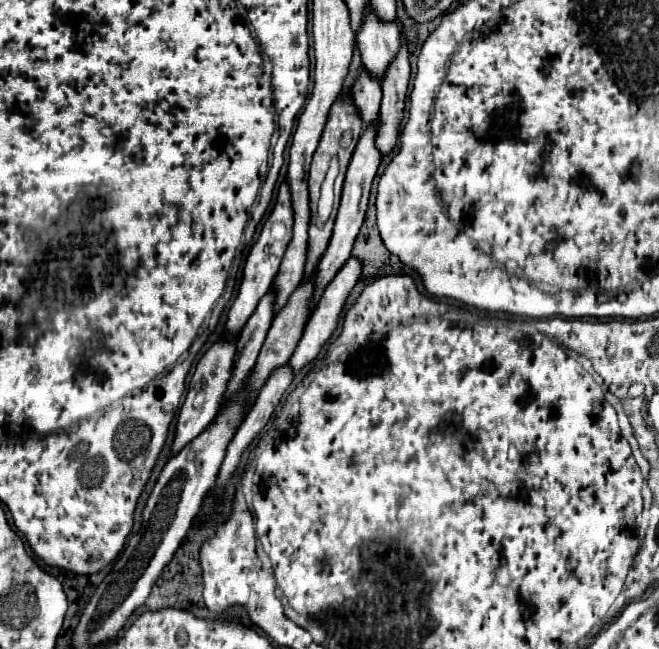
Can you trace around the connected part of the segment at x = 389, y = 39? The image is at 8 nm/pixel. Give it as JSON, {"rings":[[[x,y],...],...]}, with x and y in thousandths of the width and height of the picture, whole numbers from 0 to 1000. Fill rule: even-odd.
{"rings":[[[555,5],[540,63],[543,79],[549,85],[549,97],[561,106],[568,119],[580,125],[580,112],[586,109],[586,100],[598,91],[607,69],[601,35],[577,29],[564,5]]]}

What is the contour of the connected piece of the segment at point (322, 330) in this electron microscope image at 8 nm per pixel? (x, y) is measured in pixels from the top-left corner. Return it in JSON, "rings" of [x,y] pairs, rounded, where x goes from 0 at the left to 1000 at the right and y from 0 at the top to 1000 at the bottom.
{"rings":[[[528,399],[525,408],[519,408],[519,414],[507,424],[507,430],[495,439],[495,445],[492,445],[492,451],[489,451],[489,458],[486,458],[486,464],[483,464],[483,470],[480,470],[480,476],[476,476],[476,485],[470,485],[470,492],[467,492],[467,498],[464,498],[464,507],[461,507],[461,513],[458,513],[458,522],[455,522],[452,535],[446,538],[446,544],[443,544],[443,550],[440,550],[440,559],[446,562],[446,575],[452,575],[464,559],[470,559],[470,556],[483,547],[483,541],[489,538],[489,532],[492,532],[492,529],[501,522],[501,516],[507,513],[513,485],[516,485],[516,479],[519,479],[519,470],[522,470],[522,464],[525,464],[531,445],[540,439],[543,424],[546,424],[546,402]]]}

